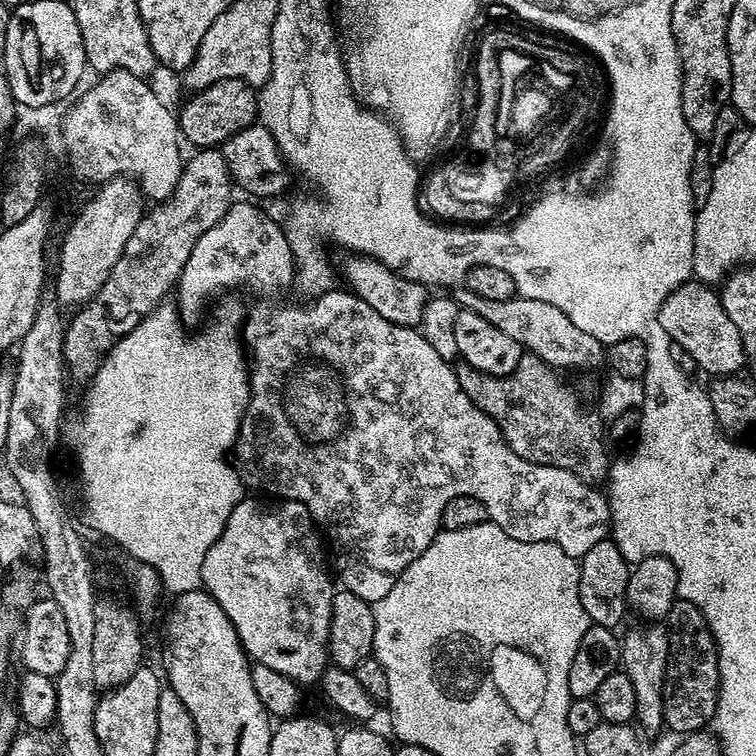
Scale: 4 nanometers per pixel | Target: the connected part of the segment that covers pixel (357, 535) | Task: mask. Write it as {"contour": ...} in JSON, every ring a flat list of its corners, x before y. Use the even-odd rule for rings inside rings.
{"contour":[[329,290,329,291,326,291,326,292,323,292,323,293,322,293,322,295,321,295,321,296,317,296,317,297,315,297,315,298,312,298,312,299,309,299,309,300,308,300,308,301,307,301,307,302,304,302,304,303,308,303,308,304,280,304,280,305,278,305,278,306,277,306,277,308,260,308,260,309,258,309,258,310,257,310,257,312,256,312,256,313,254,313,254,314,253,314,253,316,252,316,252,313,251,313,251,315,249,315,249,316,248,316,248,317,247,317,247,320,246,320,246,344,247,344,247,347,248,347,248,348,249,348,249,349,250,349,250,379,249,379,249,381,248,381,248,403,247,403,247,405,246,405,246,407,245,407,245,410,244,410,244,417,242,417,242,419,241,419,241,420,240,420,240,430,239,430,239,432,237,432,237,434,236,434,236,439,235,439,235,441,234,441,234,460,235,460,235,452,236,452,236,460,237,460,237,461,236,461,236,460,235,460,235,463,236,463,236,464,237,464,237,465,238,465,238,472,239,472,239,475,240,475,240,476,241,476,241,477,243,477,243,479,244,479,244,480,245,480,245,481,247,481,247,483,248,483,248,480,249,480,249,482,250,482,250,483,252,483,252,484,261,484,261,486,262,486,262,487,264,487,264,488,265,488,265,490,266,490,266,491,268,491,268,492,269,492,269,493,268,493,268,492,265,492,265,493,267,493,267,495,268,495,268,496,269,496,269,497,272,497,272,498,279,498,279,499,282,499,282,500,297,500,297,501,298,501,298,502,302,502,302,503,303,503,303,504,304,504,304,505,305,505,305,506,306,506,306,510,307,510,307,511,308,511,308,512,309,512,309,514,310,514,310,515,311,515,311,516,312,516,312,518,313,518,313,521,315,521,315,523,316,523,316,524,317,524,317,525,318,525,318,528,319,528,319,531,320,531,320,532,321,532,321,533,323,533,323,535,324,535,324,536,325,536,325,537,326,537,326,544,327,544,327,547,328,547,328,544,329,544,329,546,330,546,330,547,332,547,332,560,333,560,333,562,334,562,334,563,336,563,336,572,337,572,337,573,336,573,336,572,335,572,335,575,336,575,336,576,337,576,337,577,338,577,338,580,339,580,339,576,338,576,338,575,340,575,340,580,341,580,341,582,342,582,342,583,344,583,344,584,341,584,341,585,342,585,342,588,343,588,343,591,346,591,346,592,353,592,353,593,354,593,354,594,358,594,358,598,362,598,362,599,363,599,363,600,366,600,366,601,369,601,369,602,375,602,375,601,378,601,378,600,381,600,381,599,382,599,382,598,386,598,386,594,390,594,390,586,394,586,394,582,398,582,398,578,399,578,399,577,400,577,400,575,402,575,402,573,403,573,403,572,404,572,404,571,405,571,405,570,406,570,406,566,410,566,410,562,414,562,414,558,418,558,418,557,419,557,419,556,420,556,420,555,421,555,421,554,422,554,422,553,424,553,424,551,425,551,425,550,426,550,426,546,430,546,430,542,431,542,431,541,432,541,432,540,433,540,433,538,434,538,434,537,435,537,435,536,436,536,436,534,437,534,437,532,439,532,439,531,441,531,441,526,440,526,440,519,441,519,441,518,442,518,442,510,443,510,443,509,444,509,444,507,446,507,446,502,450,502,450,498,458,498,458,497,459,497,459,496,469,496,469,497,470,497,470,498,476,498,476,499,477,499,477,500,478,500,478,502,482,502,482,506,486,506,486,514,487,514,487,515,488,515,488,520,489,520,489,521,491,521,491,523,494,523,494,524,497,524,497,525,498,525,498,526,499,526,499,528,501,528,501,530,503,530,503,531,504,531,504,533,505,533,505,534,506,534,506,535,508,535,508,536,509,536,509,537,510,537,510,538,514,538,514,539,515,539,515,540,517,540,517,541,518,541,518,542,554,542,554,543,555,543,555,544,557,544,557,545,558,545,558,546,562,546,562,550,566,550,566,554,570,554,570,555,571,555,571,556,574,556,574,557,577,557,577,558,579,558,579,557,581,557,581,556,584,556,584,555,585,555,585,554,586,554,586,550,590,550,590,546,594,546,594,542,602,542,602,541,603,541,603,540,604,540,604,539,606,539,606,537,607,537,607,536,608,536,608,535,609,535,609,532,610,532,610,521,611,521,611,519,612,519,612,511,611,511,611,510,610,510,610,509,609,509,609,508,608,508,608,497,607,497,607,495,605,495,605,493,604,493,604,492,603,492,603,491,601,491,601,489,600,489,600,488,599,488,599,487,596,487,596,486,593,486,593,485,590,485,590,484,587,484,587,482,586,482,586,481,584,481,584,480,580,480,580,479,578,479,578,477,577,477,577,476,575,476,575,475,574,475,574,474,570,474,570,470,562,470,562,469,561,469,561,468,559,468,559,467,558,467,558,466,550,466,550,465,549,465,549,464,535,464,535,463,534,463,534,462,530,462,530,461,529,461,529,460,527,460,527,459,526,459,526,458,522,458,522,457,521,457,521,456,519,456,519,455,518,455,518,454,514,454,514,450,510,450,510,446,509,446,509,445,508,445,508,443,506,443,506,442,505,442,505,440,504,440,504,437,503,437,503,436,501,436,501,435,500,435,500,431,499,431,499,430,498,430,498,429,496,429,496,426,495,426,495,424,493,424,493,422,492,422,492,420,491,420,491,419,490,419,490,418,489,418,489,416,488,416,488,415,486,415,486,414,485,414,485,413,484,413,484,412,483,412,483,411,482,411,482,410,481,410,481,409,479,409,479,408,478,408,478,406,477,406,477,405,476,405,476,403,475,403,475,402,473,402,473,401,472,401,472,400,471,400,471,398,469,398,469,396,467,396,467,394,466,394,466,393,464,393,464,391,462,391,462,390,461,390,461,389,460,389,460,383,459,383,459,382,458,382,458,378,457,378,457,377,456,377,456,370,455,370,455,367,453,367,453,365,452,365,452,364,451,364,451,363,449,363,449,361,447,361,447,360,444,360,444,359,443,359,443,358,441,358,441,356,439,356,439,355,438,355,438,353,436,353,436,352,435,352,435,350,434,350,434,346,430,346,430,342,426,342,426,338,425,338,425,337,424,337,424,335,422,335,422,333,420,333,420,332,419,332,419,330,417,330,417,329,416,329,416,328,407,328,407,327,406,327,406,326,398,326,398,325,397,325,397,324,395,324,395,323,394,323,394,322,386,322,386,318,382,318,382,314,374,314,374,310,370,310,370,306,366,306,366,302,365,302,365,301,364,301,364,300,359,300,359,299,358,299,358,298,357,298,357,296,355,296,355,294,353,294,353,293,352,293,352,292,351,292,351,290,343,290,343,291,344,291,344,292,336,292,336,291,337,291,337,290]]}

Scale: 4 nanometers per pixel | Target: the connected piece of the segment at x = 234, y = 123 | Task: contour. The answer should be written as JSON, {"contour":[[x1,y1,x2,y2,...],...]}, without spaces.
{"contour":[[231,76,229,80,219,80,201,92,189,95,184,109,179,109,178,123,180,135,193,145,193,149,215,148,223,145,238,130,248,128,258,116,258,96,247,79]]}

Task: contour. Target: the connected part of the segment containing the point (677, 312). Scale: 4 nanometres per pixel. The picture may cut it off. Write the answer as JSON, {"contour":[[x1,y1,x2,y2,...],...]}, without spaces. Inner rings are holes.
{"contour":[[693,278,688,283,678,286,662,302,660,307,662,330,671,339,673,345,684,343,686,351,692,355,693,365,700,369,704,364,736,364,743,369,746,364,742,334,738,334,738,326,730,322,730,314,720,305,720,297,715,287,701,284],[684,316,688,319,688,329,684,332]]}

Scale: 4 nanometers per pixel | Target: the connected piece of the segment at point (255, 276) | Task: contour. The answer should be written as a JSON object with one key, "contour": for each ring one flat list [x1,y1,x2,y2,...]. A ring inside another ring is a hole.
{"contour":[[232,203,226,214,222,214,222,218,218,218,218,222,214,222,214,226,210,226,210,230,206,230,198,242,194,242,194,250,190,250,190,258,186,258,186,266,174,289,174,304,179,317,185,323,198,319,204,307,208,303,211,305,221,295,219,292,223,288,249,284,260,292,276,292,287,284,291,285,294,261,288,238,287,231,281,225,279,228,254,205]]}

